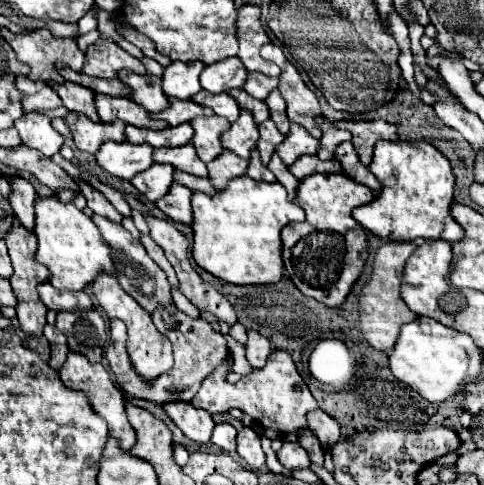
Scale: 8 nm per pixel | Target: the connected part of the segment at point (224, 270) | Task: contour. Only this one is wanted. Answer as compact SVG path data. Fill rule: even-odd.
M248 175L234 177L228 185L218 191L216 195L208 197L200 191L192 193L192 231L194 231L194 245L192 245L192 259L198 267L212 273L214 277L228 281L232 285L266 285L278 283L282 279L284 263L280 259L280 231L284 225L292 221L302 221L304 211L288 201L288 195L280 183L266 183L254 181Z

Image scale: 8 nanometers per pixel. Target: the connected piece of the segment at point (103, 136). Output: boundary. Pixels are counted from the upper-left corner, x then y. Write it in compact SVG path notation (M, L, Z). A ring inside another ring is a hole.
M68 113L64 117L64 123L70 127L74 143L80 151L88 151L88 153L96 153L100 149L102 143L106 141L124 141L124 123L120 123L118 119L112 123L94 123L84 115L76 115L76 113Z

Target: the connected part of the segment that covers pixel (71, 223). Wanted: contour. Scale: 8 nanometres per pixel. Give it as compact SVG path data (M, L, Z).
M56 197L38 199L34 209L36 209L34 233L38 237L36 259L50 269L52 273L50 283L56 289L82 291L88 285L92 285L94 279L102 273L116 275L110 247L108 243L104 243L104 239L100 239L100 231L96 231L96 225L92 223L90 217L86 217L72 203L62 203Z

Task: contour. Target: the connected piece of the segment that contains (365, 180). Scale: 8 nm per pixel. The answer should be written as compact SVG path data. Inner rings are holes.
M344 141L336 147L334 151L334 159L342 165L342 173L348 175L350 179L354 179L360 185L366 185L368 189L372 189L374 193L380 191L380 183L376 183L376 177L360 163L354 147L350 141Z

